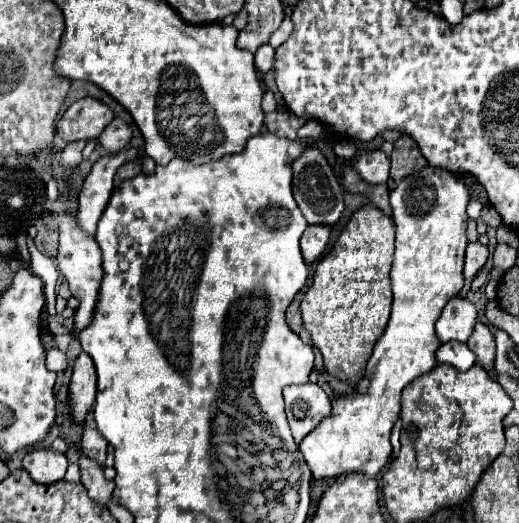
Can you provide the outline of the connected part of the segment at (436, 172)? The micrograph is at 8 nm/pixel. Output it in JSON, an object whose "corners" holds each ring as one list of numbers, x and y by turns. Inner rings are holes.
{"corners":[[422,168,418,174,402,178,400,184,390,192,390,206,394,210,396,224,396,252,394,264,390,272,392,280,392,314,384,334,378,338,374,352,368,360,366,374,356,386,356,392,350,396,334,394,332,400,332,418,324,420,310,436,300,442,300,452,306,458,306,464,312,470,314,480,336,478,346,472,358,472,362,476,376,476,380,468,388,462,392,454,390,446,390,430,400,414,400,396,408,382,418,378,420,374,430,372,436,366,436,350,440,342,434,334,434,324,446,306,446,302,460,294,464,286,462,266,464,266,464,248,466,240,466,206,470,202,470,192,462,182,462,176,448,172,444,168]]}

